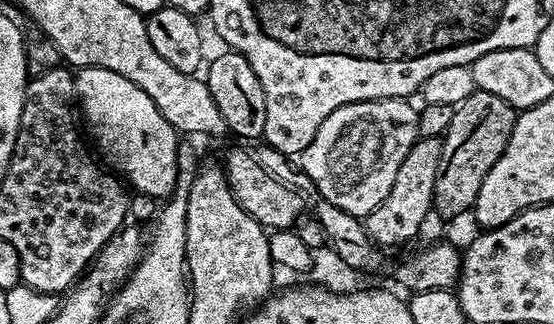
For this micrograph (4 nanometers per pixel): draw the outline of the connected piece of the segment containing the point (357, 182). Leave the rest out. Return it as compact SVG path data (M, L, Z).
M374 99L364 103L350 103L325 117L321 121L321 129L317 129L317 137L309 141L309 145L298 156L297 163L301 170L315 183L318 198L327 199L337 209L345 209L345 213L356 217L368 215L385 197L389 197L389 189L393 189L393 181L397 178L397 169L401 169L401 161L405 161L405 153L413 149L419 134L419 111L407 99Z

